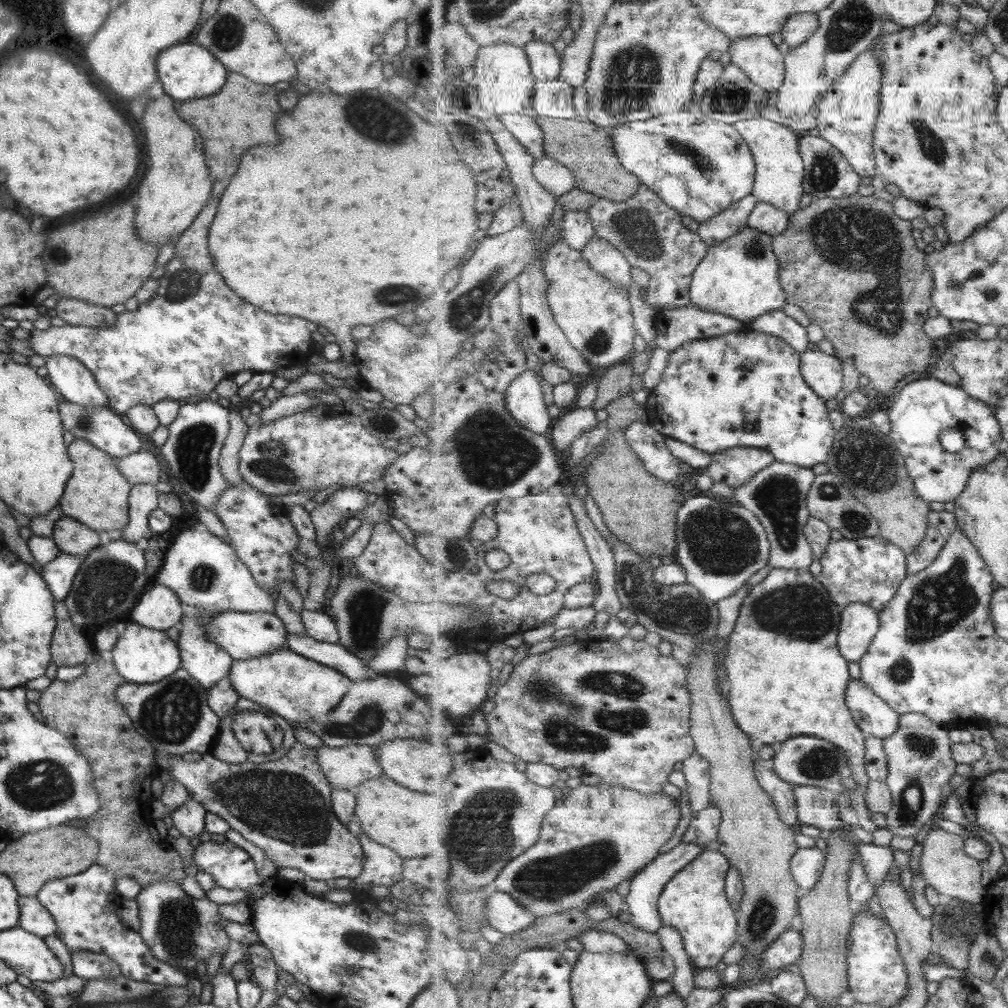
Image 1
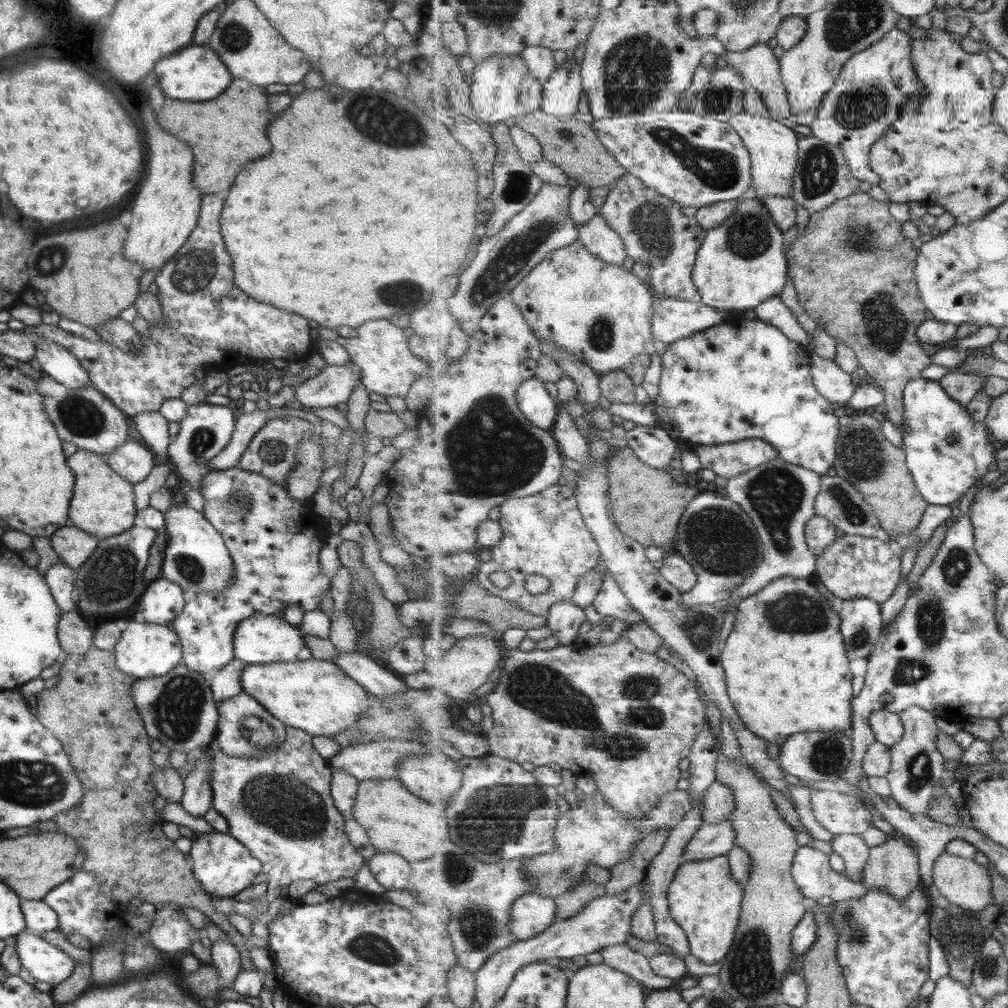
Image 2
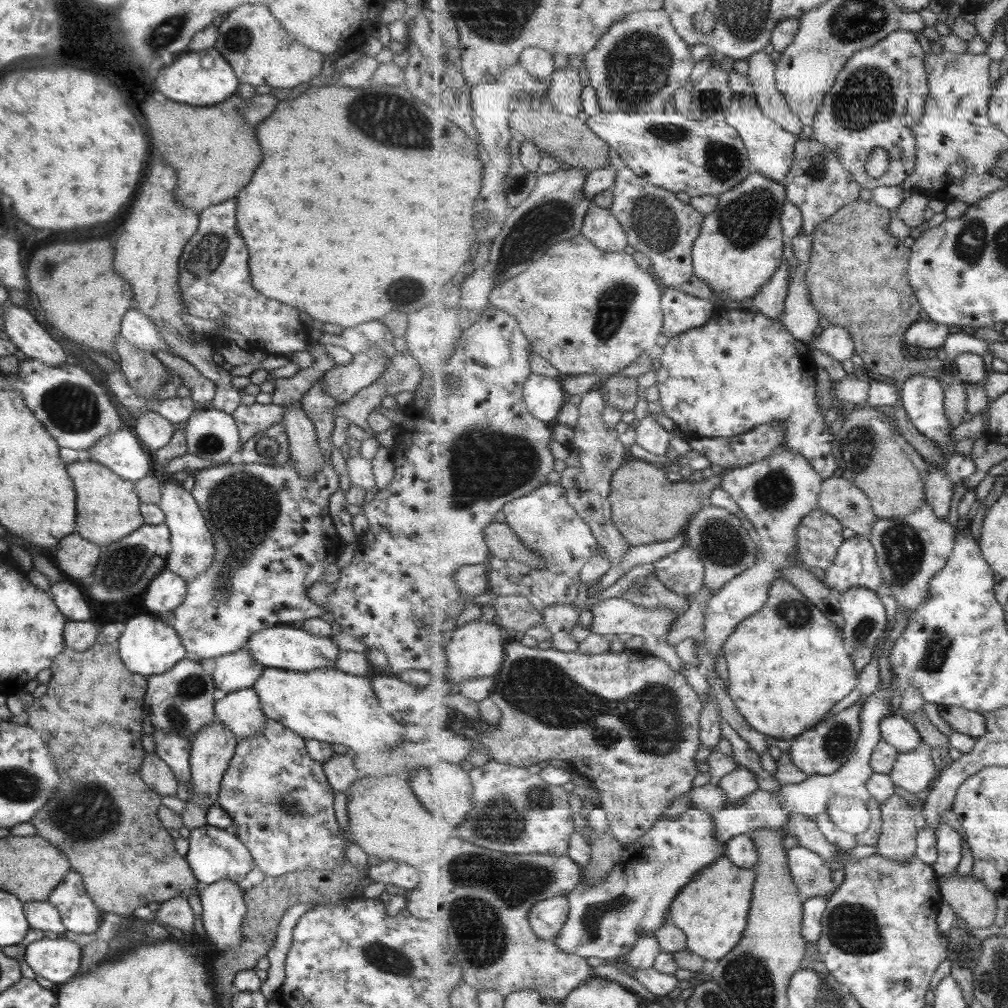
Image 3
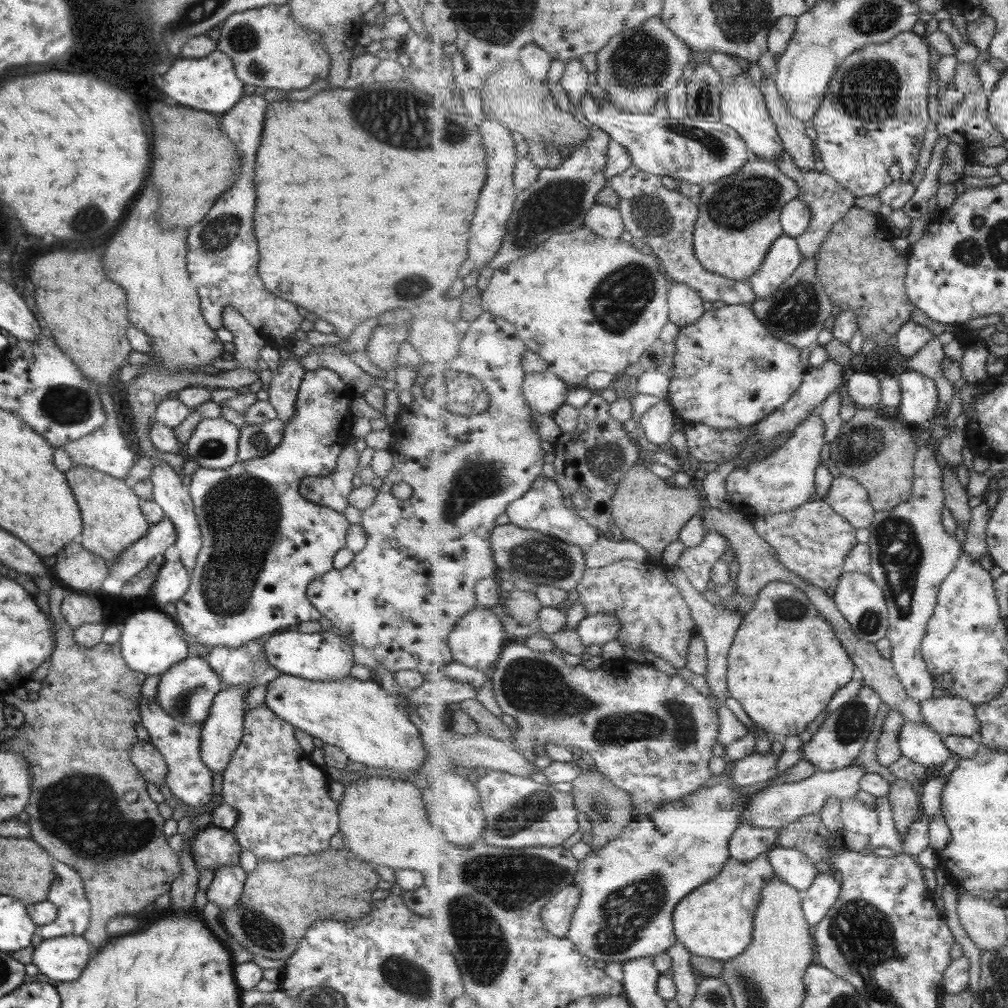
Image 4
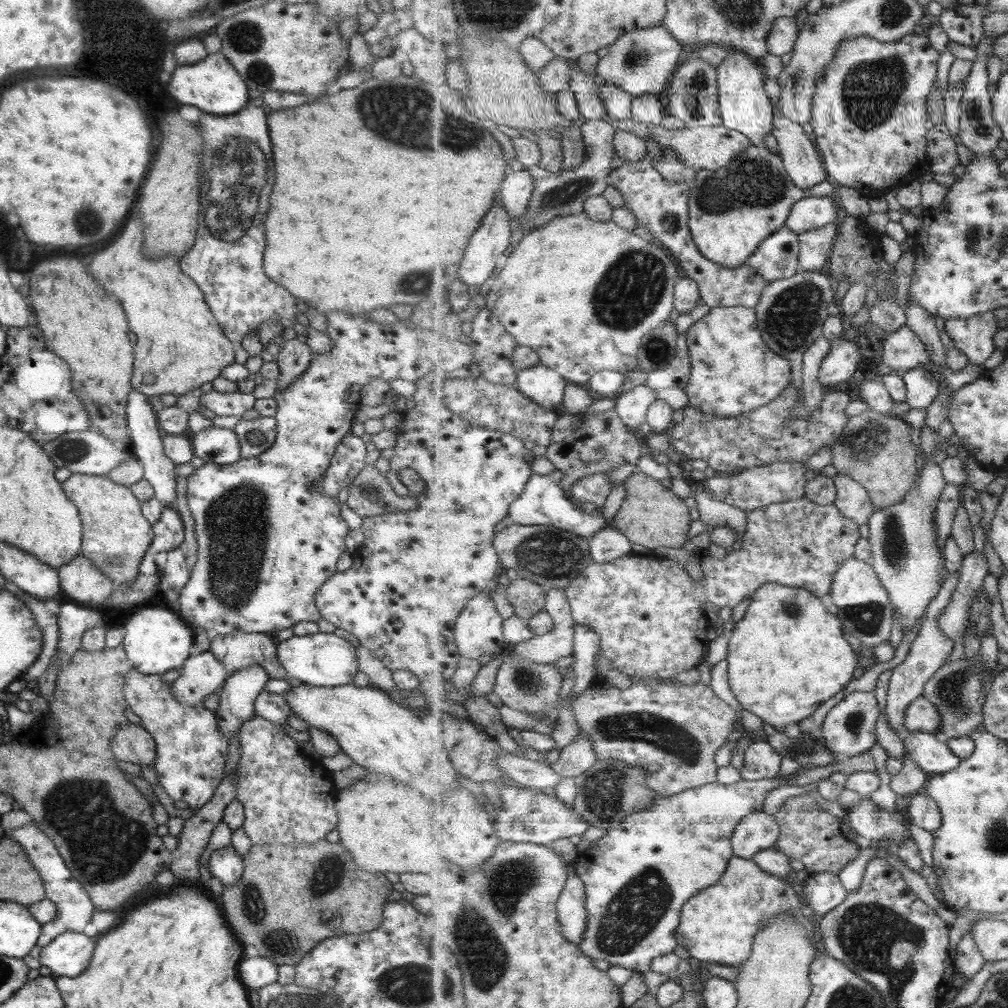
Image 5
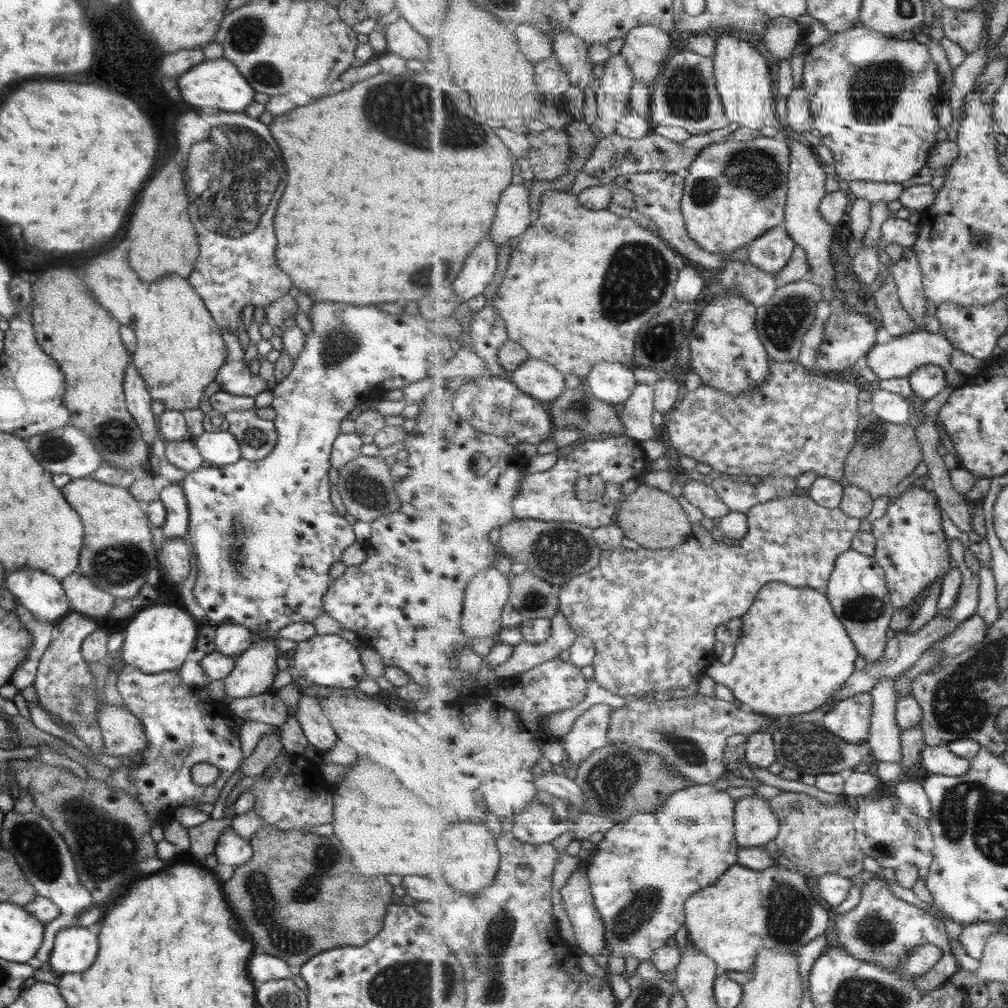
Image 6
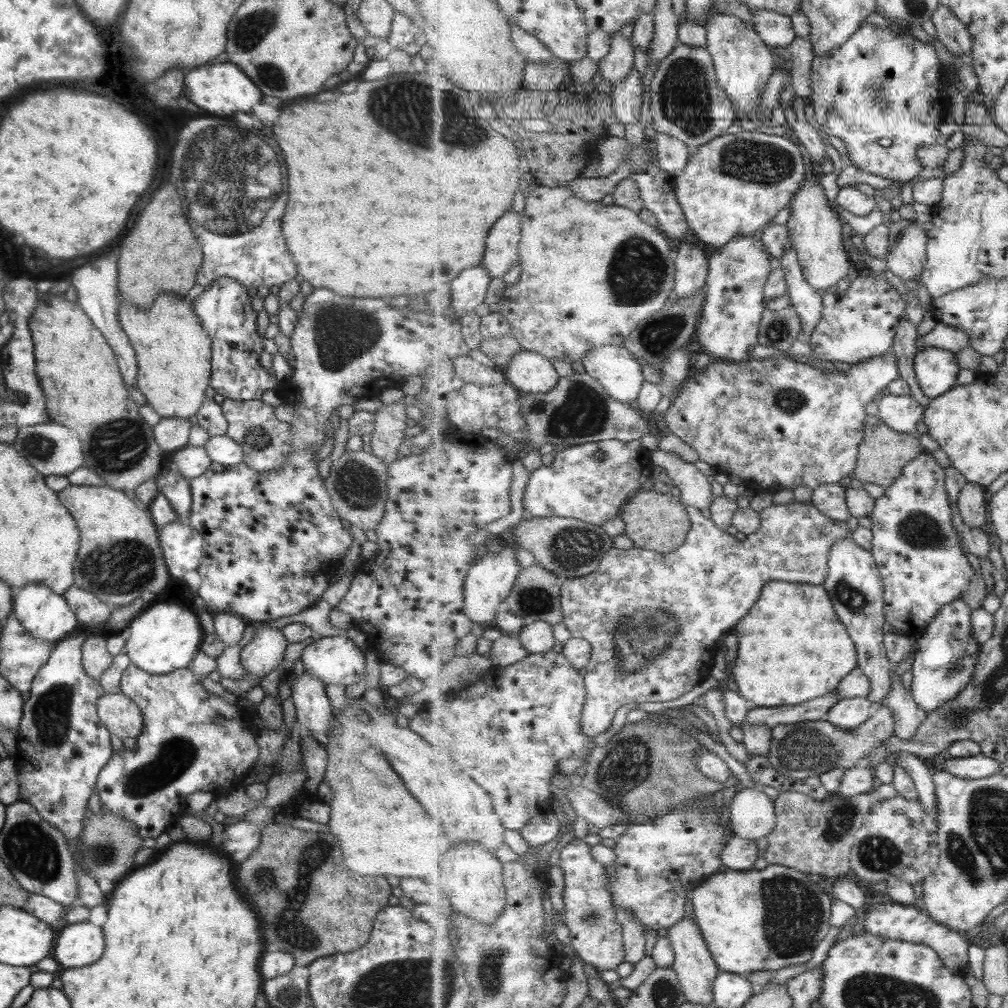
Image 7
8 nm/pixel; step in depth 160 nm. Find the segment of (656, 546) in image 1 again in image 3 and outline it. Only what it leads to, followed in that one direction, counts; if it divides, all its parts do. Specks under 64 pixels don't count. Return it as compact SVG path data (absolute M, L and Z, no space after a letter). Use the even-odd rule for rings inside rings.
M631 457L615 471L612 478L610 502L613 523L631 546L675 539L684 533L691 518L703 509L729 471L732 468L723 468L719 474L712 474L699 482L671 482L657 465Z

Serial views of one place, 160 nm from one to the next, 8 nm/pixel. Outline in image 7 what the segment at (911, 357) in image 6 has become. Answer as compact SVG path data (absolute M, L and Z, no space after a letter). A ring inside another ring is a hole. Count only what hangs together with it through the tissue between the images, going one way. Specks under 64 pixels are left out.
M937 322L936 325L922 337L918 338L920 349L944 348L951 352L958 353L964 348L971 347L969 335L960 328ZM893 350L887 351L878 357L867 359L855 364L845 372L840 370L823 372L819 368L809 366L804 359L791 356L769 357L765 359L751 358L744 362L728 362L725 360L713 361L703 368L702 373L692 373L686 384L679 389L678 394L672 399L671 405L662 414L666 425L673 435L679 437L693 448L701 461L708 463L715 472L724 473L728 476L738 476L742 480L750 480L760 484L761 488L774 490L794 490L797 486L809 486L811 490L829 483L841 482L845 476L852 477L855 467L858 465L860 445L864 439L864 430L867 424L866 406L871 401L878 400L887 393L890 384L900 378L898 356Z

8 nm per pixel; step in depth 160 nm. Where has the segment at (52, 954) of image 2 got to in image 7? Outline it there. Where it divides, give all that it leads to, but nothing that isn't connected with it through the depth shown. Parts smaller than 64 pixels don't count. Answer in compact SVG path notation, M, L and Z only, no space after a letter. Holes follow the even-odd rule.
M89 921L58 925L52 949L59 970L91 965L104 949L102 927Z

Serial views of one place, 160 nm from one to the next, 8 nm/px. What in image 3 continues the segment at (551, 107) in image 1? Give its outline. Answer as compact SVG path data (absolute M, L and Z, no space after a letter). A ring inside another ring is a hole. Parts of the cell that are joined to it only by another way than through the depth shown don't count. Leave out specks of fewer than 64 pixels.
M569 65L556 71L549 82L551 88L548 95L553 99L552 105L557 110L585 121L590 118L583 112L583 100L581 100L583 82L575 68Z

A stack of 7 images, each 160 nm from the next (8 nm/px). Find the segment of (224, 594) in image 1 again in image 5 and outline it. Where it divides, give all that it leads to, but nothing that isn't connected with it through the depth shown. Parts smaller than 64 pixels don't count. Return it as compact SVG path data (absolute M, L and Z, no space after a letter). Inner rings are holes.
M136 390L128 392L125 409L126 433L130 440L129 452L142 466L142 478L145 479L154 492L155 499L162 507L174 507L175 501L175 465L162 451L162 432L156 421L156 413L151 409L148 397Z

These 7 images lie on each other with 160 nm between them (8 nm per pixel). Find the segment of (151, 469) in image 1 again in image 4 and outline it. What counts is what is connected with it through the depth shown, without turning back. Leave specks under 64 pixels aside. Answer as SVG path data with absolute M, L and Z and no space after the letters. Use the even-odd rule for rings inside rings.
M101 426L97 430L60 447L72 460L73 466L92 468L116 479L126 480L129 469L133 466L134 459L137 458L117 426Z

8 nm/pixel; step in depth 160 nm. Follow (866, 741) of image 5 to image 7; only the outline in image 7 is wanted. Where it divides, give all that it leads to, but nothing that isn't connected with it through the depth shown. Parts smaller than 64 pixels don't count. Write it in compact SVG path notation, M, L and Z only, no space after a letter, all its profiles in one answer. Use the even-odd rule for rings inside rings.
M869 698L840 700L825 719L843 730L857 730L872 717L875 708Z

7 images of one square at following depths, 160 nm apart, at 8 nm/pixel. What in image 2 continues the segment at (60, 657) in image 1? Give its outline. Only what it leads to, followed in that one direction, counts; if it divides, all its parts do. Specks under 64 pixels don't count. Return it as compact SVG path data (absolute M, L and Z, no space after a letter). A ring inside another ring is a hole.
M75 609L60 614L56 634L64 656L71 654L81 656L92 646L93 634Z

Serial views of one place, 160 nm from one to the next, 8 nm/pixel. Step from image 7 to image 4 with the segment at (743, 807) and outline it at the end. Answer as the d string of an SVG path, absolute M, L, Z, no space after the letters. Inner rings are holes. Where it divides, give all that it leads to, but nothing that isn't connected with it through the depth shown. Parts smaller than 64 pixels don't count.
M741 823L730 840L730 853L741 862L752 861L777 846L780 831Z

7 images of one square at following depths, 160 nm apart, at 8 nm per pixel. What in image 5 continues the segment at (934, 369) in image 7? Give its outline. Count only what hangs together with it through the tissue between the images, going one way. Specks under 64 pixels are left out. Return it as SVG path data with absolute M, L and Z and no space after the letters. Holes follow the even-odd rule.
M925 366L912 368L902 377L908 390L904 408L928 408L940 393L938 380Z

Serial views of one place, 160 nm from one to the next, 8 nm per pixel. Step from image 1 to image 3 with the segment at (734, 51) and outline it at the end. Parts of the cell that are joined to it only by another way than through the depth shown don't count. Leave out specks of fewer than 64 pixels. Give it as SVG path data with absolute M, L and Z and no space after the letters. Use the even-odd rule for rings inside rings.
M757 52L747 61L750 66L748 78L751 80L761 110L799 138L803 130L803 121L791 110L783 92L778 90L776 64L771 56L765 52Z

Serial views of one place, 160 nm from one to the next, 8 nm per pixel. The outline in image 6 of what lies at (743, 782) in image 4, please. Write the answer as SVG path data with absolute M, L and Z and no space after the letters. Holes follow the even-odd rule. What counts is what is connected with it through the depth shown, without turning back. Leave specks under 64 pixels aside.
M759 731L747 736L744 743L745 761L755 767L769 770L769 767L778 762L774 735Z

